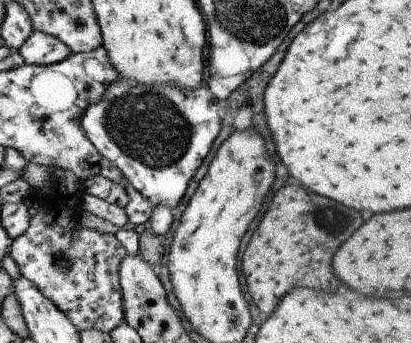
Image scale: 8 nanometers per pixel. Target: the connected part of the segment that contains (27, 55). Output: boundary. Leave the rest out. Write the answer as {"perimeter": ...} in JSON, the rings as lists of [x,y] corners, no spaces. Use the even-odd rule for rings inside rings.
{"perimeter":[[[34,30],[26,43],[17,50],[26,65],[51,65],[62,62],[71,55],[63,41],[45,32]]]}

